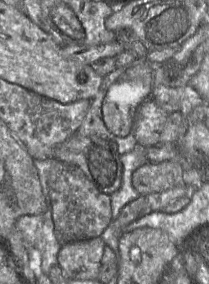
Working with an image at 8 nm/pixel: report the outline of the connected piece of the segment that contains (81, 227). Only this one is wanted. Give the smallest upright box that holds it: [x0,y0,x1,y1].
[48,162,113,245]

